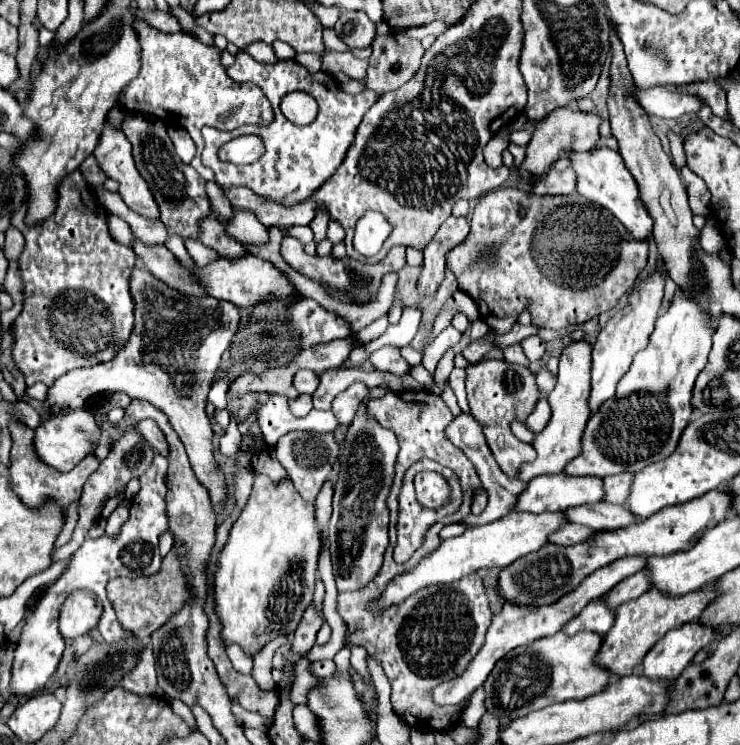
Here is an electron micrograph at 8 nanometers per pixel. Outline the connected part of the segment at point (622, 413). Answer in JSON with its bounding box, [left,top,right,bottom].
[565,289,715,477]

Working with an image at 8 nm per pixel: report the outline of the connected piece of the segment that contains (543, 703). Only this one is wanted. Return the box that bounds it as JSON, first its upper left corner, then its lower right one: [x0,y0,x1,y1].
[483,631,613,723]

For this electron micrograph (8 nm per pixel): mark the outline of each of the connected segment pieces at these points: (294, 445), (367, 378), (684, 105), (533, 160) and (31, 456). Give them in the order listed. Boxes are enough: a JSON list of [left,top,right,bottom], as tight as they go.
[[275,431,339,501],[313,369,381,411],[631,87,701,119],[517,107,601,177],[9,421,99,513]]

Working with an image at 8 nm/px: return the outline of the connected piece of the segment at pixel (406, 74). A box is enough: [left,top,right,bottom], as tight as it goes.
[365,33,425,95]

